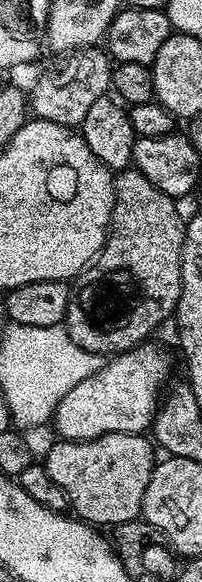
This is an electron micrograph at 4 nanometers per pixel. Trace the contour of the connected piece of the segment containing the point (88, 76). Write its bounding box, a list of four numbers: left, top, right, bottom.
[28,47,112,127]

